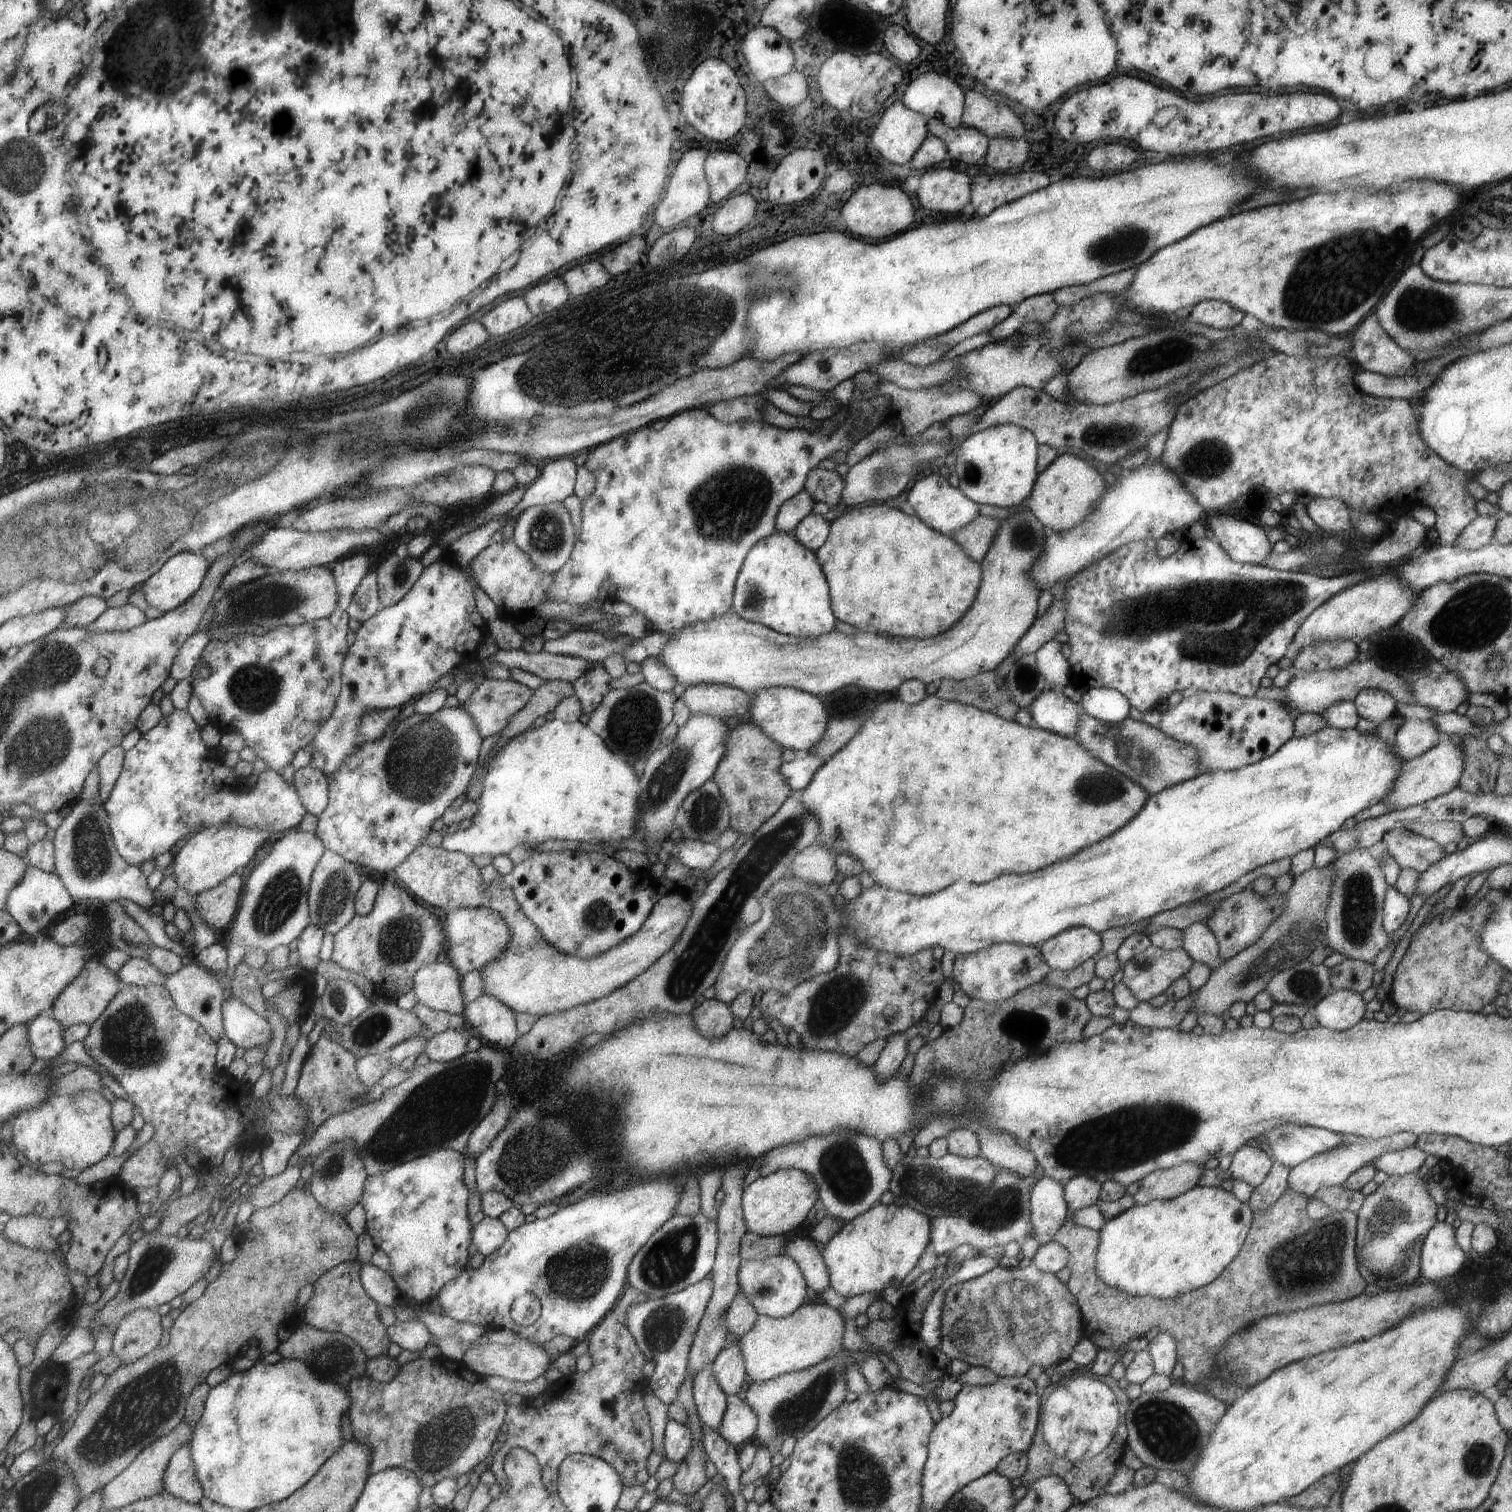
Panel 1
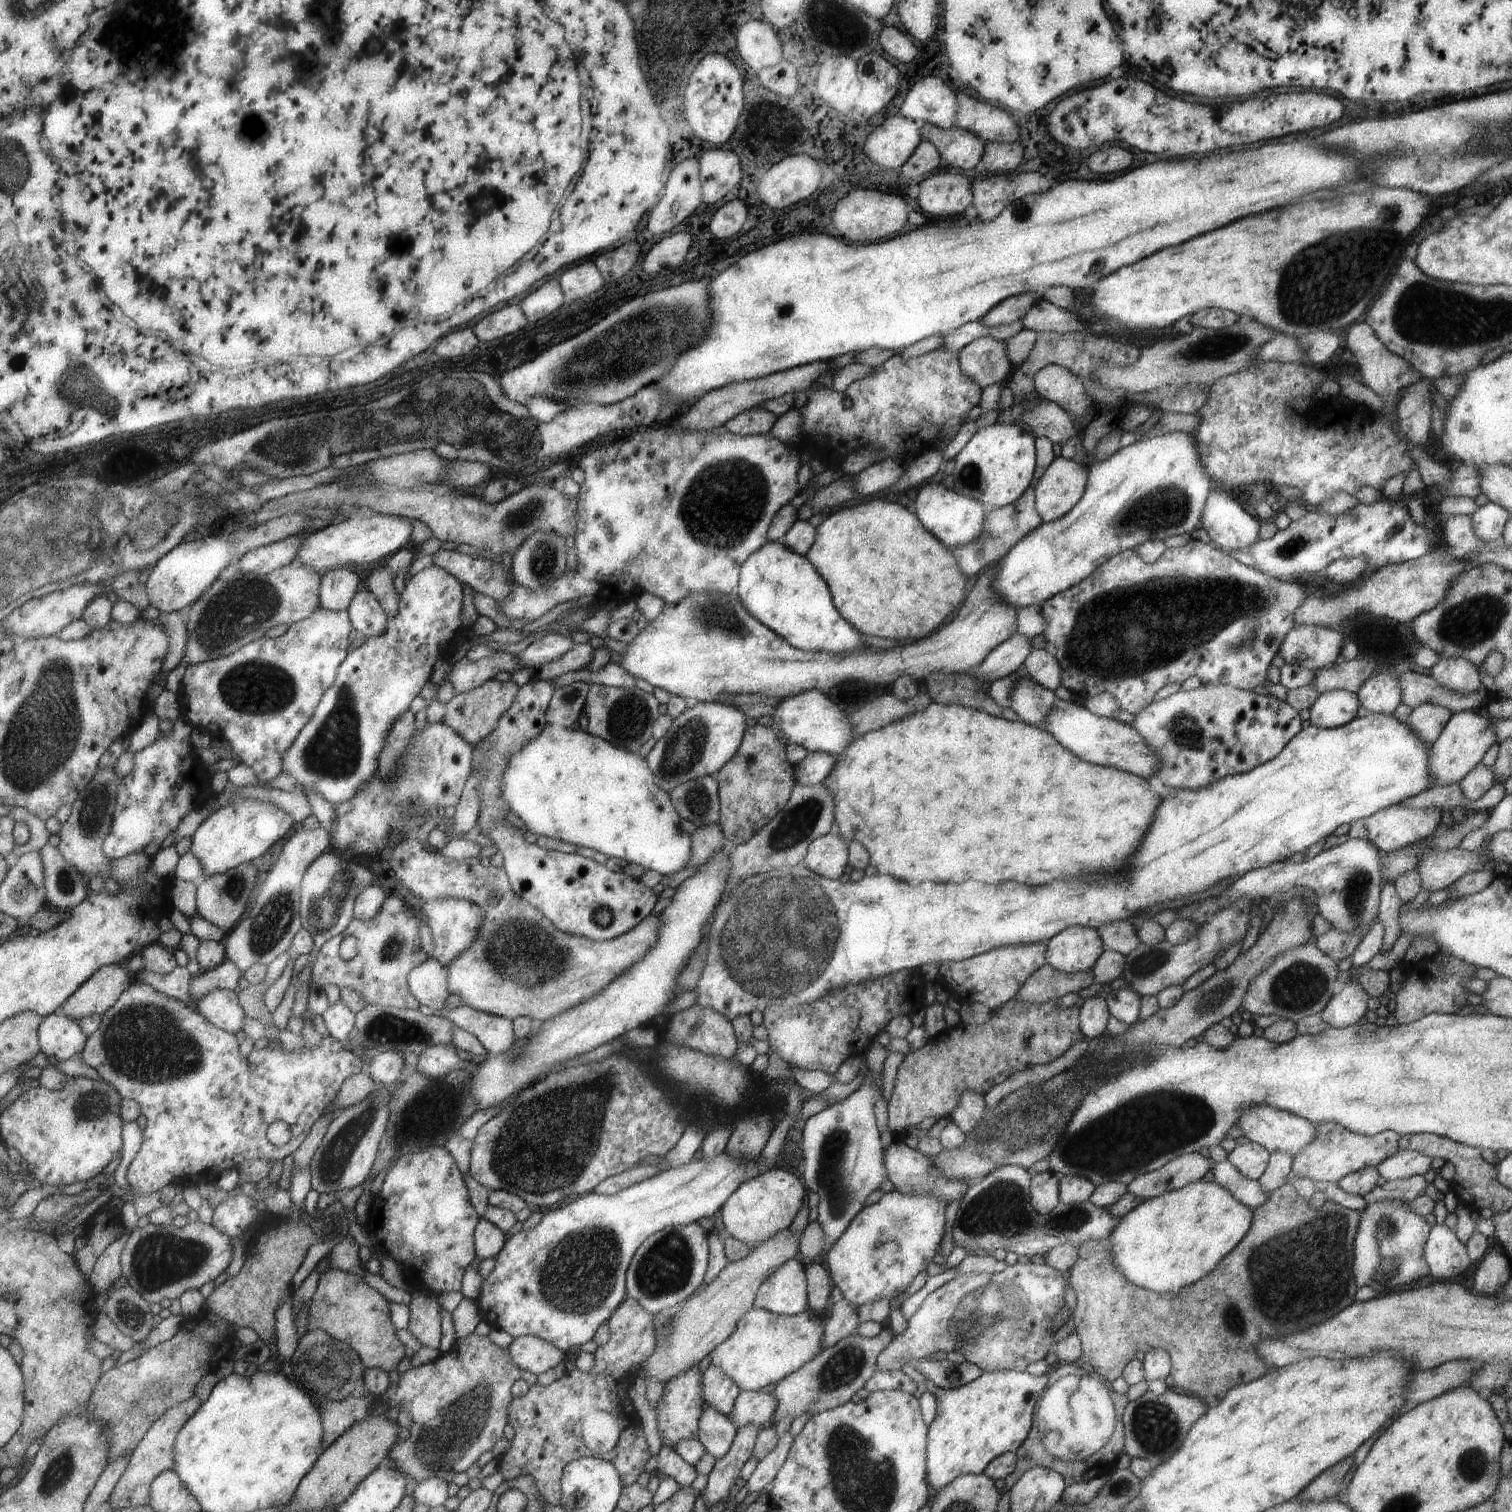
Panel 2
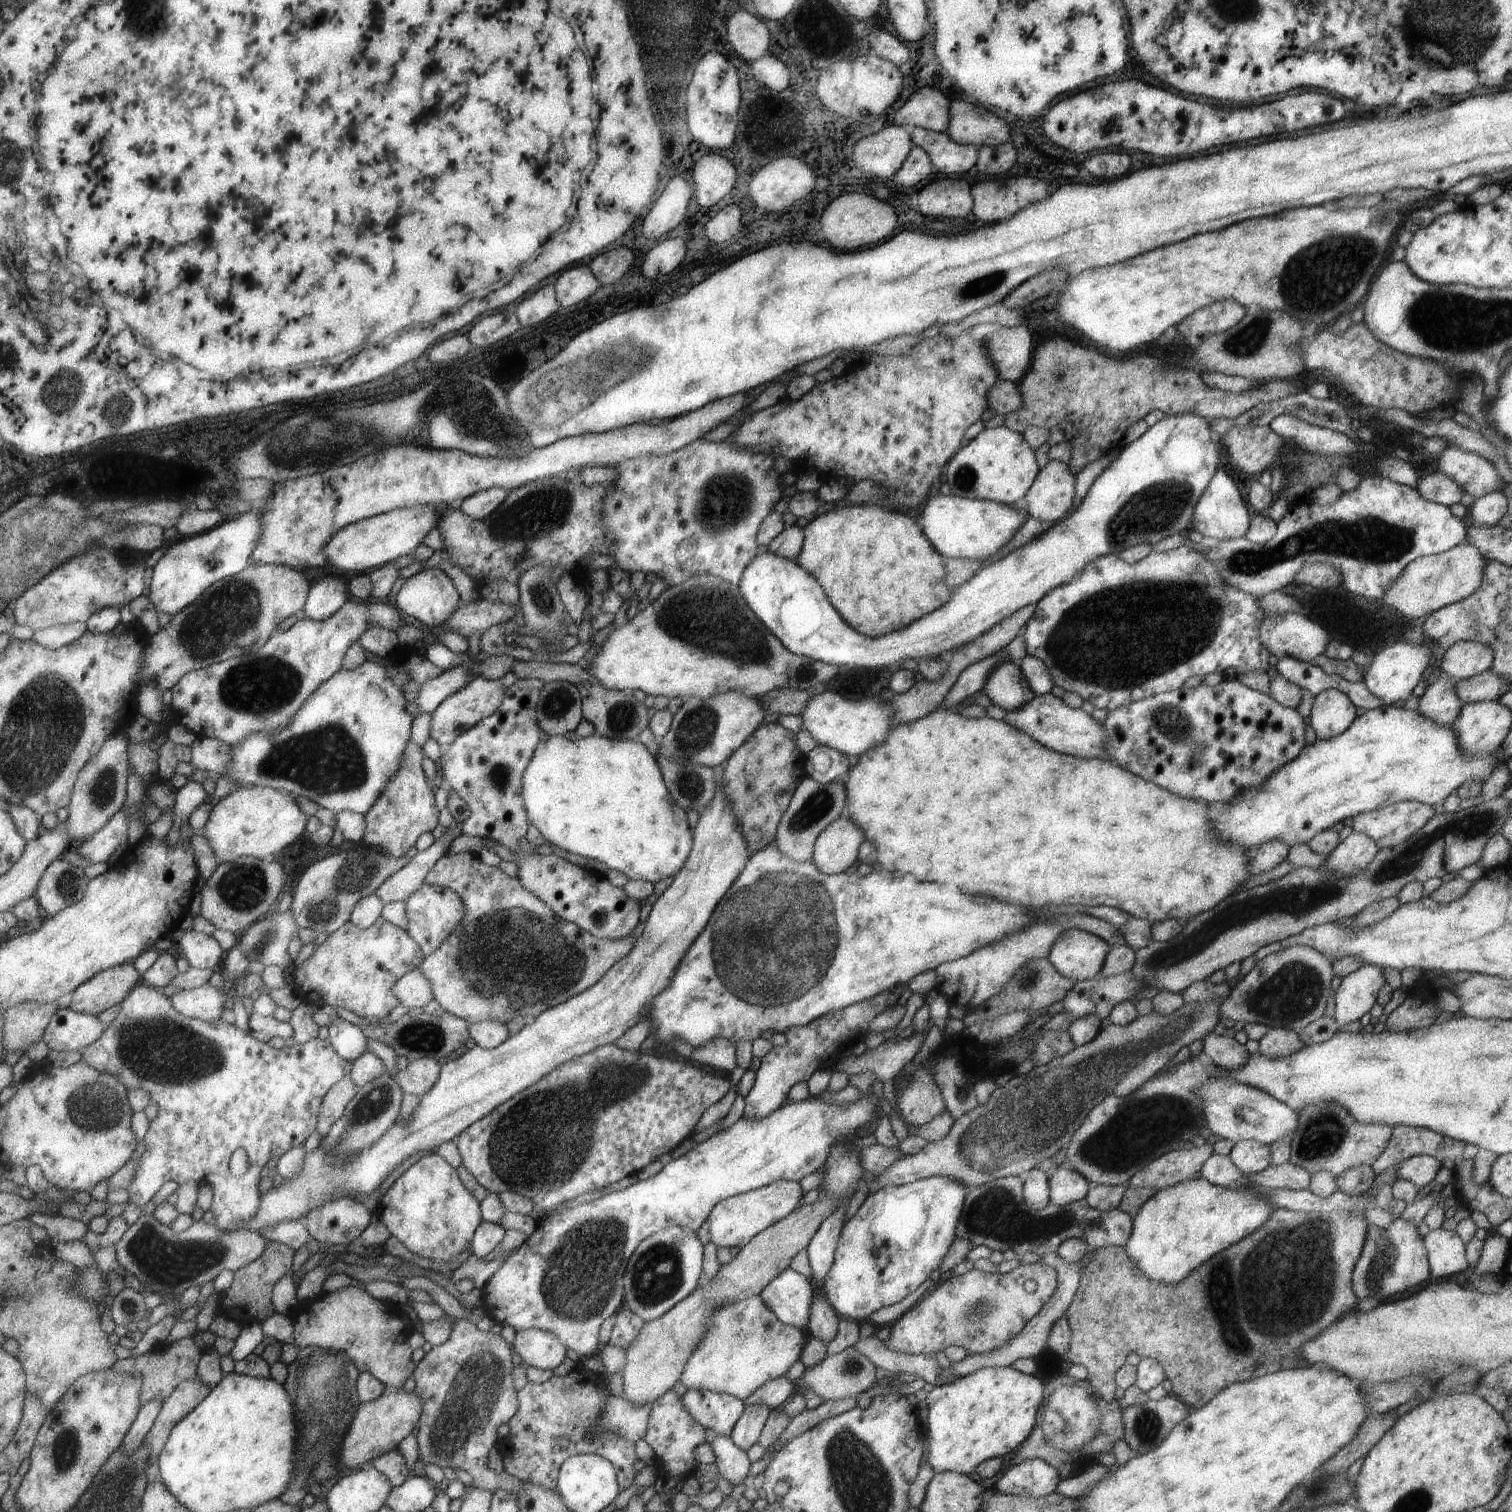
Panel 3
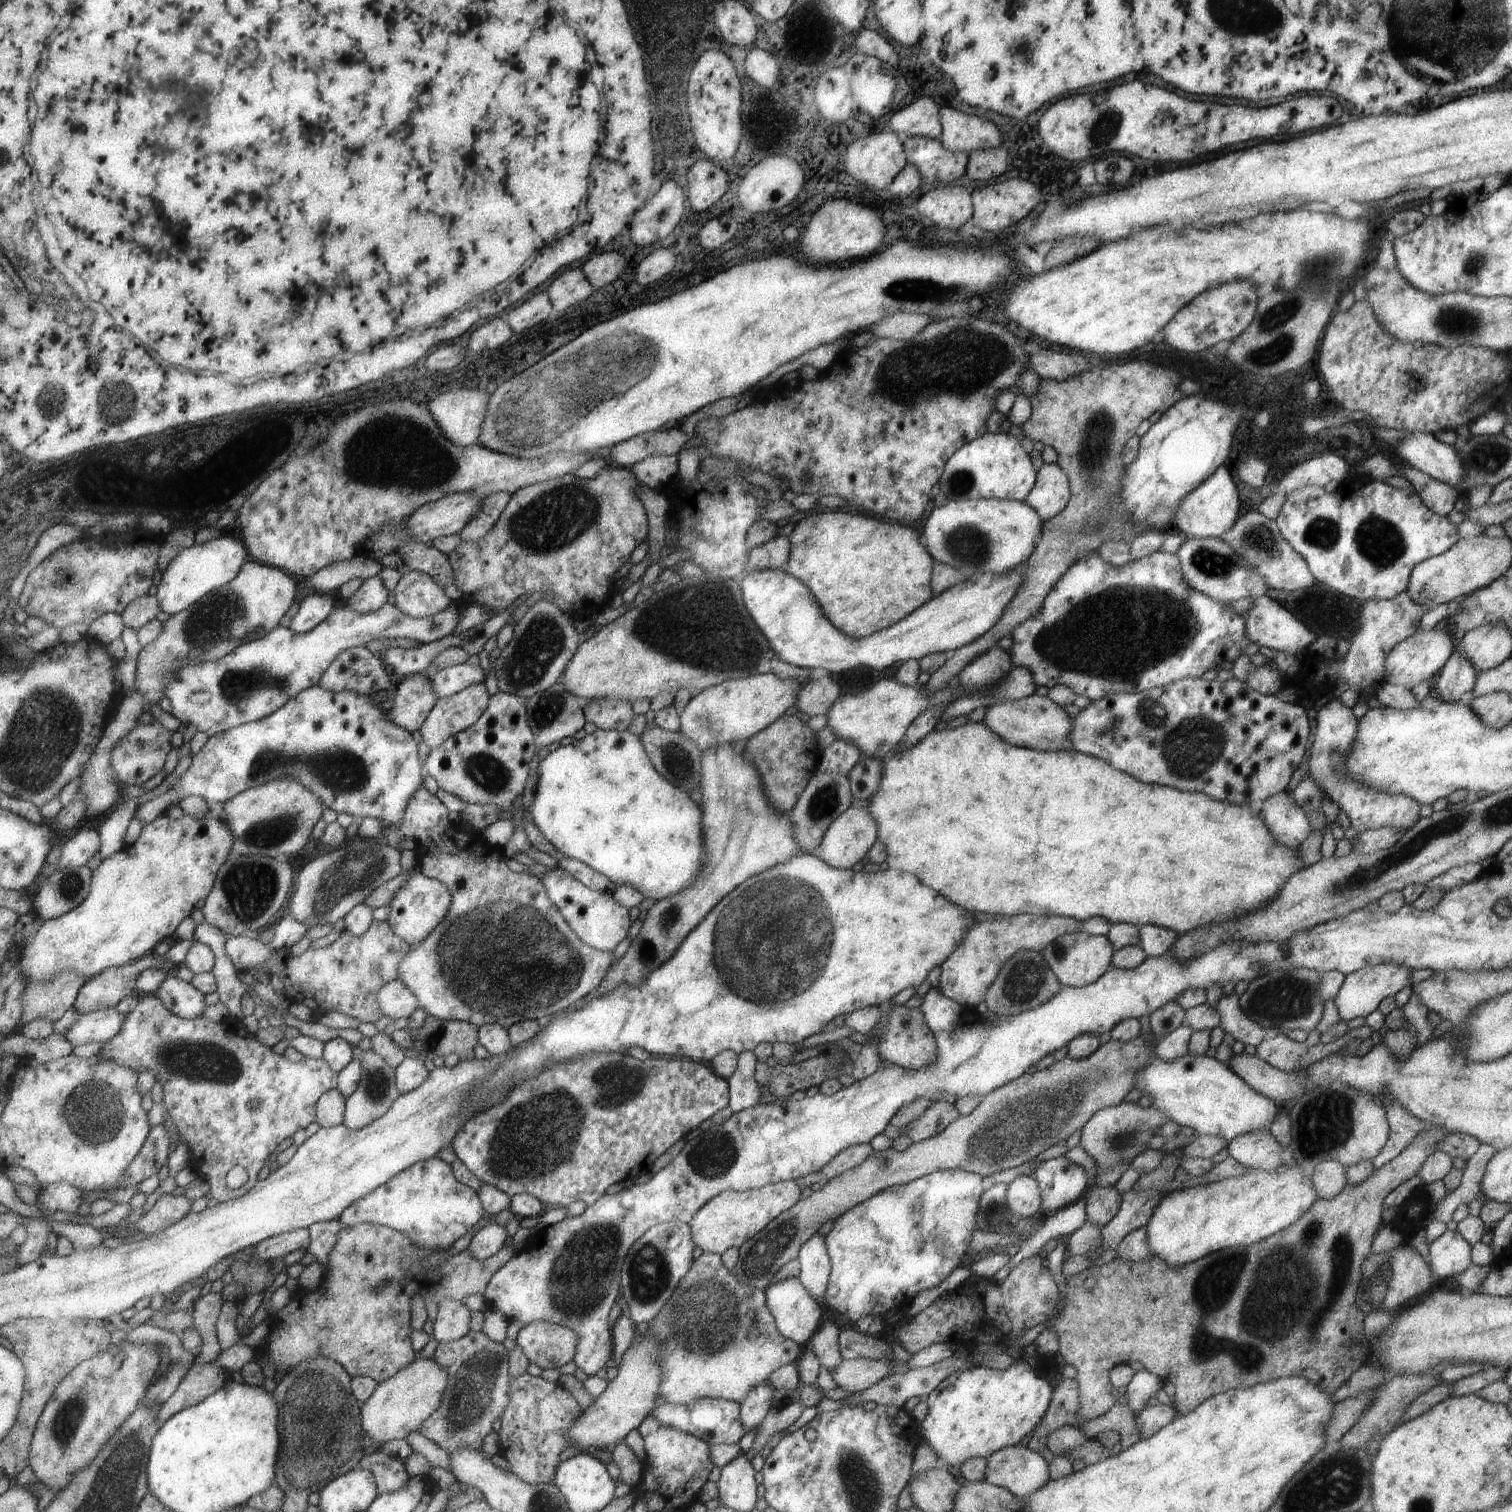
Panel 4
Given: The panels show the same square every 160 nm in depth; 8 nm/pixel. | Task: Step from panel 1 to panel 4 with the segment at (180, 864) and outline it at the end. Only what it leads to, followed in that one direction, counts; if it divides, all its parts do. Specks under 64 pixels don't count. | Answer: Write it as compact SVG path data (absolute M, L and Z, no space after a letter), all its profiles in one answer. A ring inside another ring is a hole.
M282 778L244 790L220 806L220 813L234 836L233 853L286 857L299 852L323 818L326 804L297 779Z

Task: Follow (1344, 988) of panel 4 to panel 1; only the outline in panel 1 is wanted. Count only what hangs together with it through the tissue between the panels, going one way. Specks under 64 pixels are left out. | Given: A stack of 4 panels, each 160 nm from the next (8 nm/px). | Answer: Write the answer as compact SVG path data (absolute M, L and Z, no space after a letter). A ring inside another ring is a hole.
M1340 989L1325 996L1312 1010L1320 1026L1328 1030L1343 1031L1363 1019L1366 1004L1357 992Z

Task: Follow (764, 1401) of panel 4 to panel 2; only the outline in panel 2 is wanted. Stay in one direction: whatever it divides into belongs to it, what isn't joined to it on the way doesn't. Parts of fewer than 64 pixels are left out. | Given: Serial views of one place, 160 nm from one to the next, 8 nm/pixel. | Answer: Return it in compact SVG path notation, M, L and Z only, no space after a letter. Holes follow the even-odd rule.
M751 1423L738 1428L729 1450L716 1459L700 1494L706 1508L727 1500L729 1488L740 1476L740 1470L745 1461L752 1455L758 1430Z

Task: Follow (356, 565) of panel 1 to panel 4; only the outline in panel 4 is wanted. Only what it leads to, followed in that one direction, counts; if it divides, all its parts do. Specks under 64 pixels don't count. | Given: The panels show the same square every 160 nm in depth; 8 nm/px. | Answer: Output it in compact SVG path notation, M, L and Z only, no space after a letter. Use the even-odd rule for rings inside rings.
M315 591L299 603L298 611L289 621L296 633L306 633L317 628L334 610L335 598L331 594Z

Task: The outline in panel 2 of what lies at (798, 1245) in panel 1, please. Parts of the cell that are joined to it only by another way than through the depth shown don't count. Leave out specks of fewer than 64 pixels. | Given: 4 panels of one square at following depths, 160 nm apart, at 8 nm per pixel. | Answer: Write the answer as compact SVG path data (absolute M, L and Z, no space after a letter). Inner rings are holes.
M811 1261L804 1265L808 1308L811 1312L823 1312L827 1308L830 1292L833 1288L828 1270L821 1264Z

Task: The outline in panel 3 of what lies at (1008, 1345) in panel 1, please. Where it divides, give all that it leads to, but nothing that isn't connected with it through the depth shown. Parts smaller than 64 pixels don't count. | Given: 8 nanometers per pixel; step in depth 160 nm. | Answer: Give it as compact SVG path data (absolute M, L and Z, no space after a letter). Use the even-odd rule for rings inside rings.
M1039 1261L1017 1265L1006 1273L987 1273L972 1268L954 1277L947 1274L938 1278L932 1289L896 1319L890 1328L890 1336L884 1340L884 1345L893 1352L907 1355L930 1355L947 1347L961 1347L968 1355L992 1351L1020 1333L1026 1322L1037 1314L1048 1296L1056 1289L1056 1284L1055 1270ZM1026 1279L1035 1281L1036 1288L1033 1292L1023 1289L1023 1282Z

